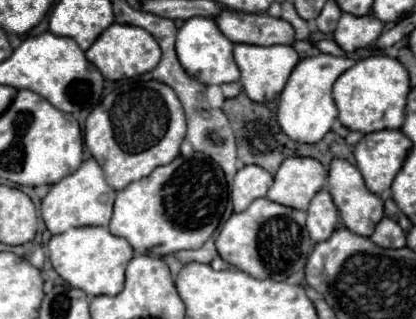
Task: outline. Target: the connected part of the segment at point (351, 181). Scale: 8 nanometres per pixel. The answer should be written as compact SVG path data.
M335 159L329 167L329 191L341 213L341 219L349 231L361 237L371 237L375 225L383 219L383 199L365 187L365 181L355 165L343 159Z

